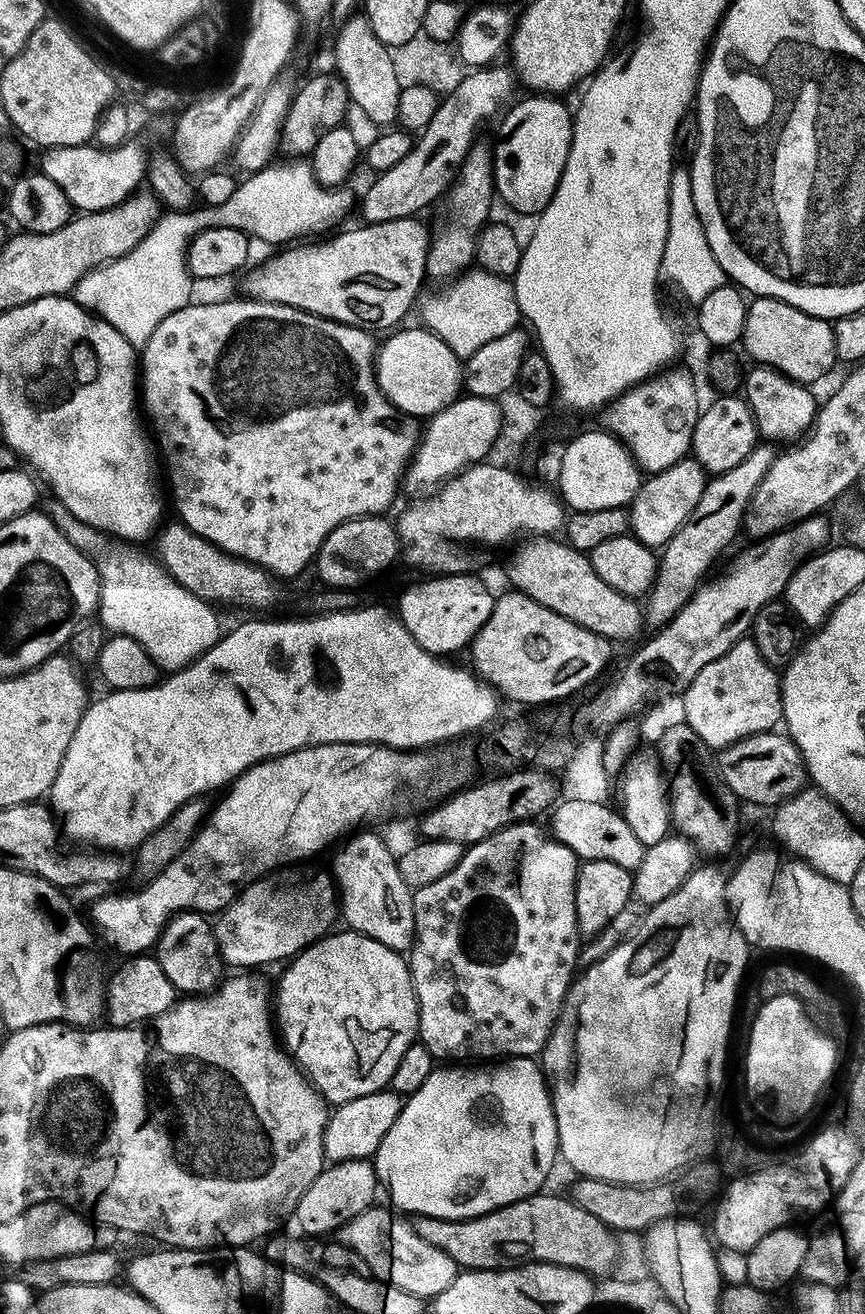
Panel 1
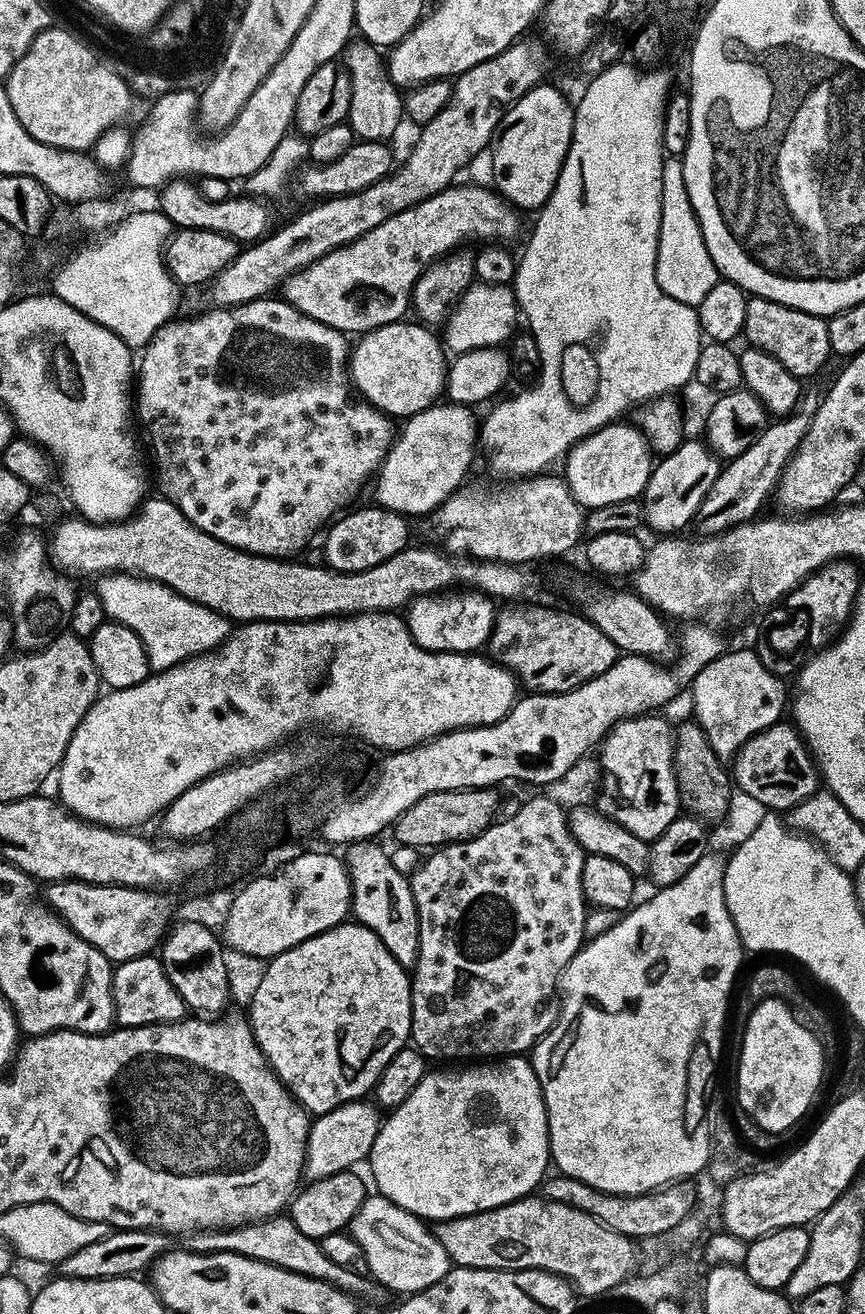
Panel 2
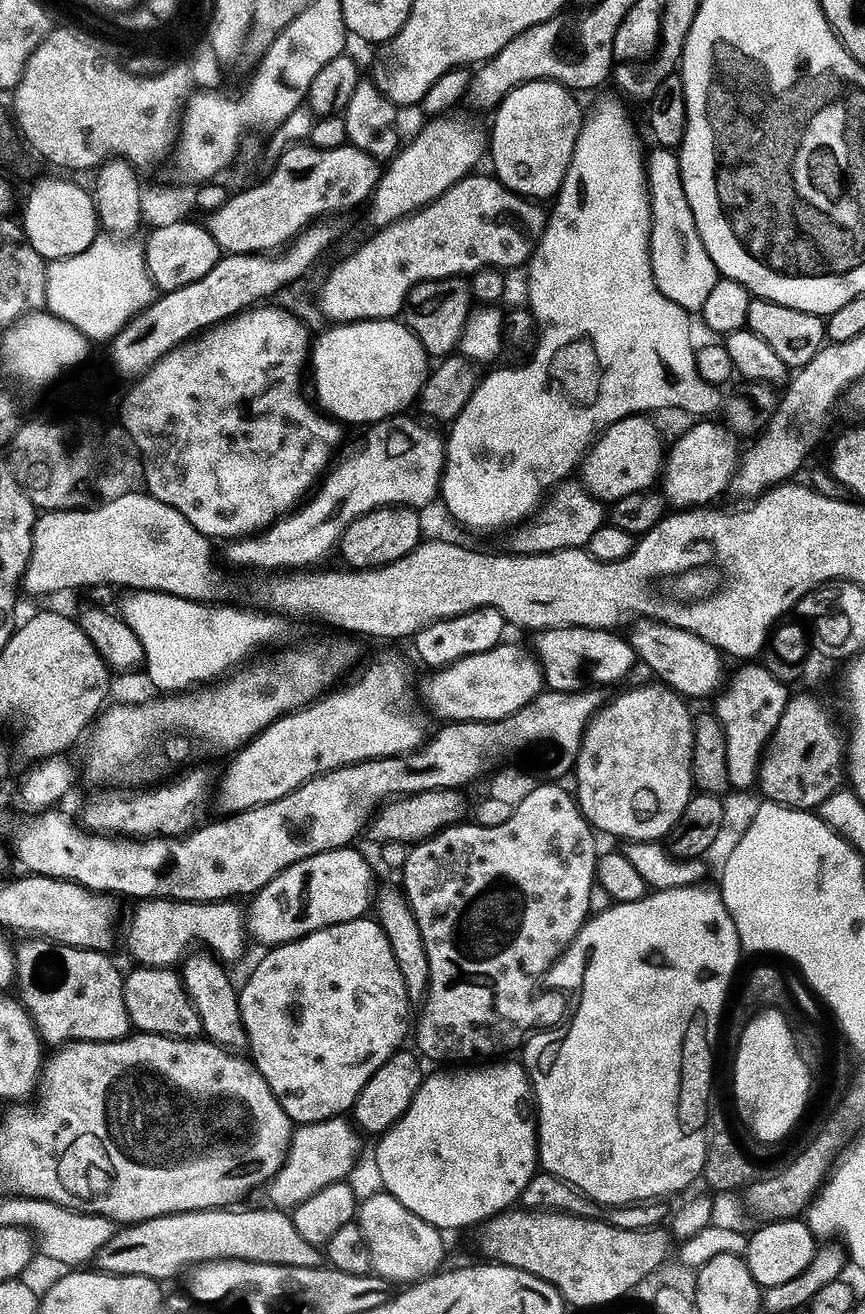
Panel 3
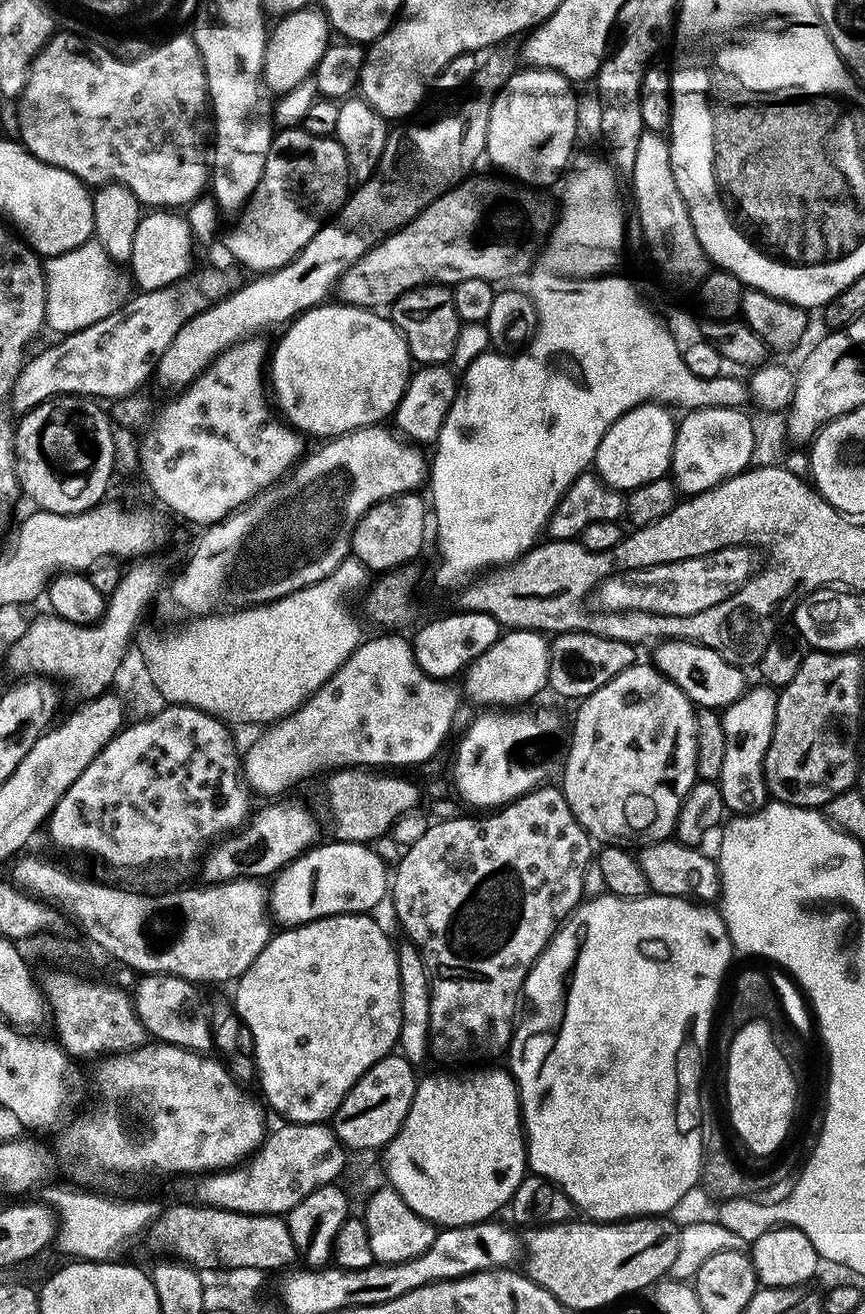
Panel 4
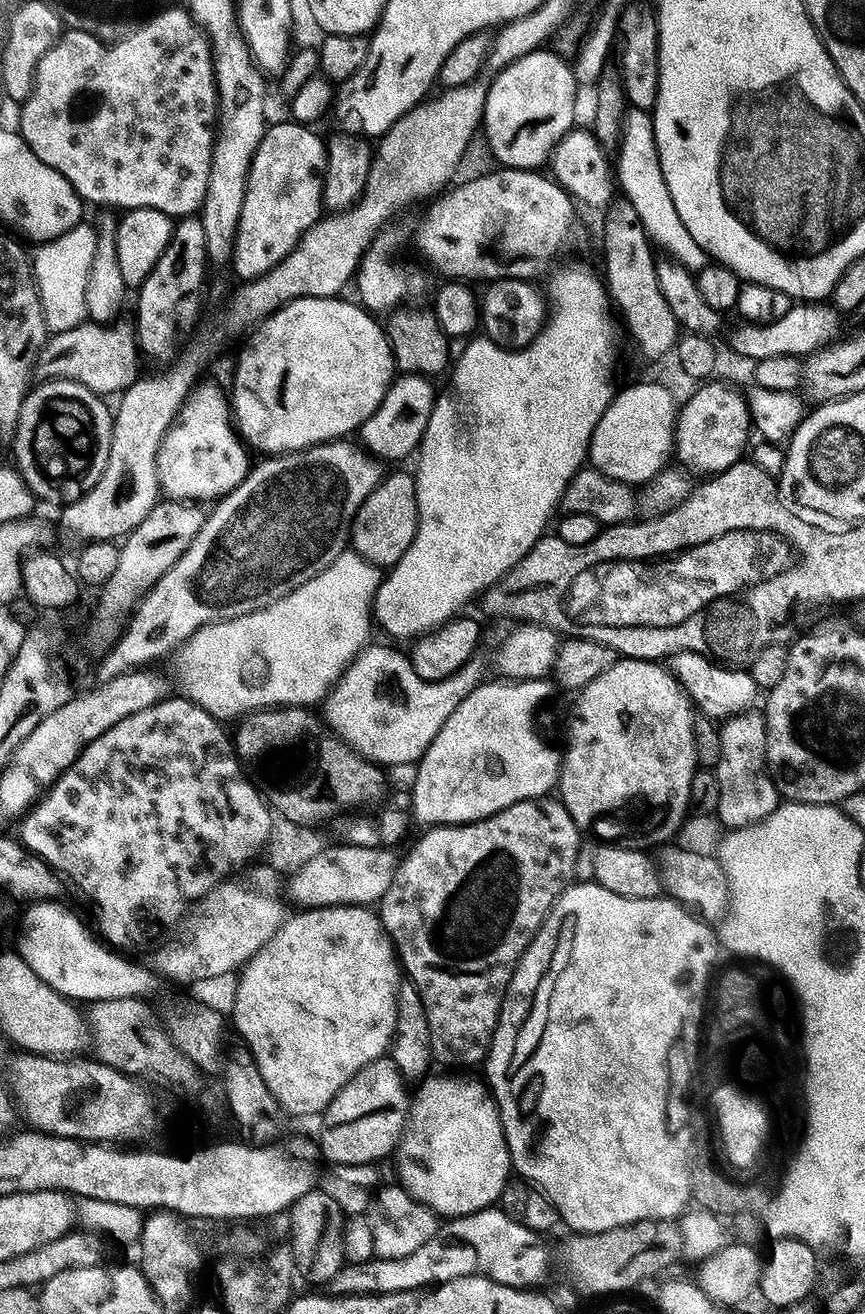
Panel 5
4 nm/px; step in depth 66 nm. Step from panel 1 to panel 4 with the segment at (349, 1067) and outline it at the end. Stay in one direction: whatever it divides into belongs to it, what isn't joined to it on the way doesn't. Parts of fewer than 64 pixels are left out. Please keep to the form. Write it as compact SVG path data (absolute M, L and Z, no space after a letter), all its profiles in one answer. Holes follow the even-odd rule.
M358 912L323 916L296 928L277 931L254 958L250 970L235 981L234 1012L246 1029L255 1057L263 1099L289 1124L323 1124L336 1115L342 1098L378 1062L397 1047L402 998L397 945L373 917Z

